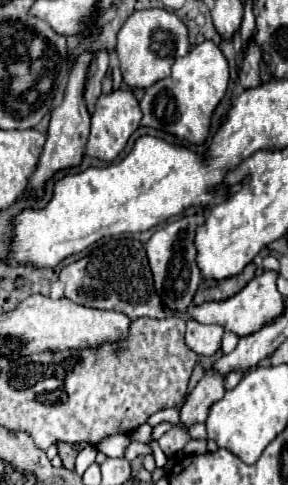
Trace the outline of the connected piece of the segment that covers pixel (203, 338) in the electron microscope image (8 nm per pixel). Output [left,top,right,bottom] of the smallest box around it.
[186,320,224,356]

